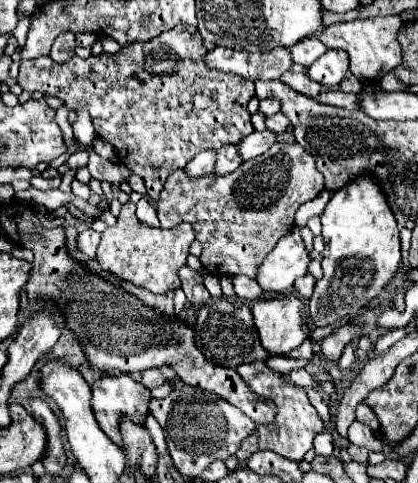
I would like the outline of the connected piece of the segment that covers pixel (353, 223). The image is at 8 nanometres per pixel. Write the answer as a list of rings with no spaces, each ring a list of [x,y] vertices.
[[[367,176],[331,194],[325,212],[321,214],[325,240],[321,260],[323,278],[317,280],[309,300],[309,312],[315,326],[331,326],[345,316],[355,316],[375,296],[379,296],[379,292],[397,274],[401,262],[399,228],[389,210],[391,208],[387,208],[383,192],[379,192]]]

